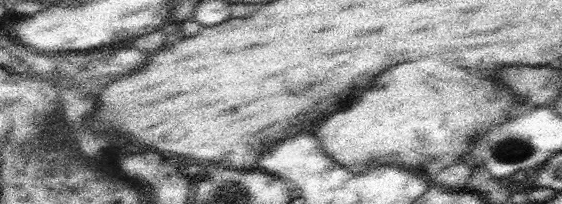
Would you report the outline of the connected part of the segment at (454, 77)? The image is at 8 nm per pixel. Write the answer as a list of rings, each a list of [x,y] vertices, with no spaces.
[[[404,62],[400,66],[392,66],[384,74],[374,80],[374,86],[366,90],[360,100],[348,110],[336,111],[326,118],[311,133],[319,140],[326,155],[336,163],[352,171],[352,175],[362,175],[374,167],[392,165],[404,169],[422,172],[429,162],[441,160],[445,167],[460,163],[466,153],[470,155],[470,142],[474,136],[489,130],[509,116],[514,108],[514,94],[506,90],[500,82],[496,82],[482,72],[464,70],[454,64],[436,64],[436,62]]]

